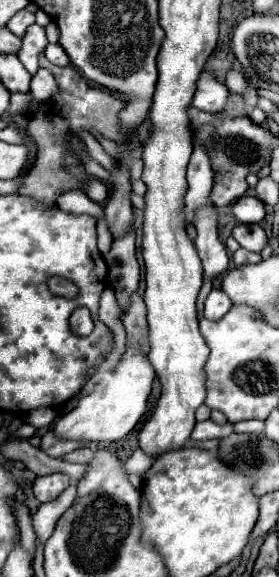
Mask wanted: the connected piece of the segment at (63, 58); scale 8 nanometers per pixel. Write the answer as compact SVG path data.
M60 43L48 45L48 47L46 47L46 57L48 57L48 59L54 63L54 65L60 65L60 67L70 65L70 59L68 59L66 51L60 47Z

